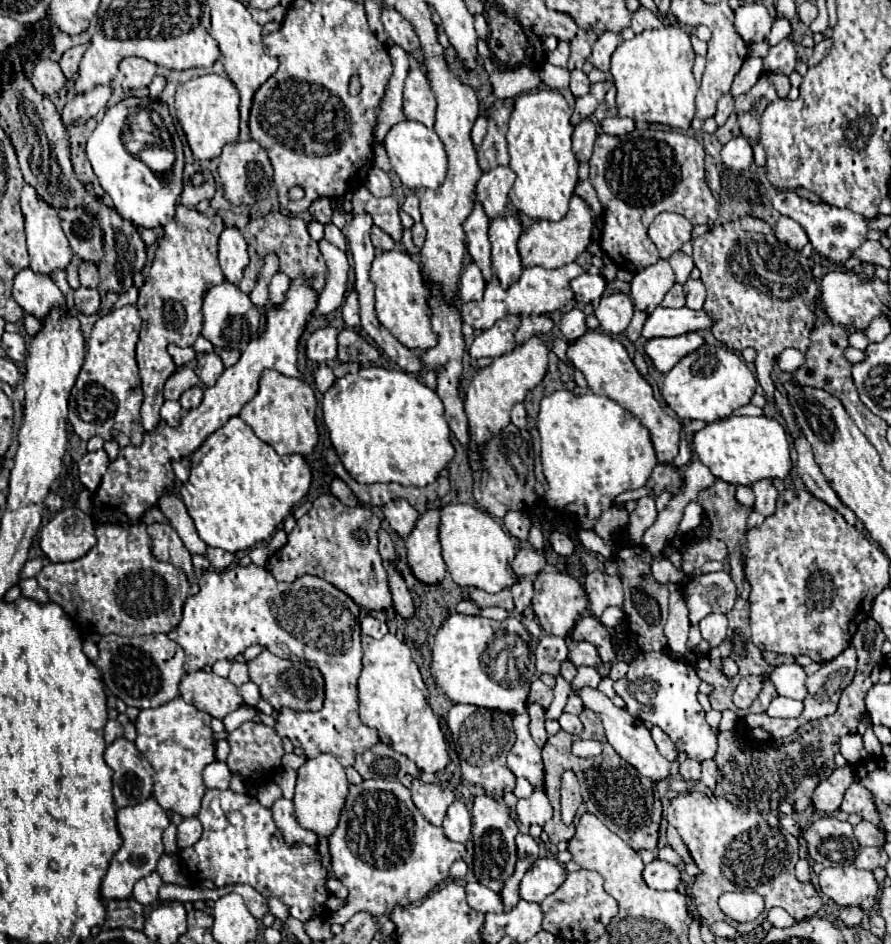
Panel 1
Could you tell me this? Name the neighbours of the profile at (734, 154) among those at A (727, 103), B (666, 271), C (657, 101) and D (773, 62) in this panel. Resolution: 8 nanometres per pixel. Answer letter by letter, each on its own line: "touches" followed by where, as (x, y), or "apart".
A: apart
B: apart
C: apart
D: apart

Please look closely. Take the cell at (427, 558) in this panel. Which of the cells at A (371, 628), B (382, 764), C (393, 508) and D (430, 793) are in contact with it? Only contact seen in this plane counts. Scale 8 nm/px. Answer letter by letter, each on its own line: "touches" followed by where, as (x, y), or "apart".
A: apart
B: apart
C: touches (413, 527)
D: apart

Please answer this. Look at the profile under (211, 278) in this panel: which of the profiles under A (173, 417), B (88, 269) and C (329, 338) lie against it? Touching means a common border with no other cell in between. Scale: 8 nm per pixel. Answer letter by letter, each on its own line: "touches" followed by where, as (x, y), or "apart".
A: touches (159, 410)
B: apart
C: apart

